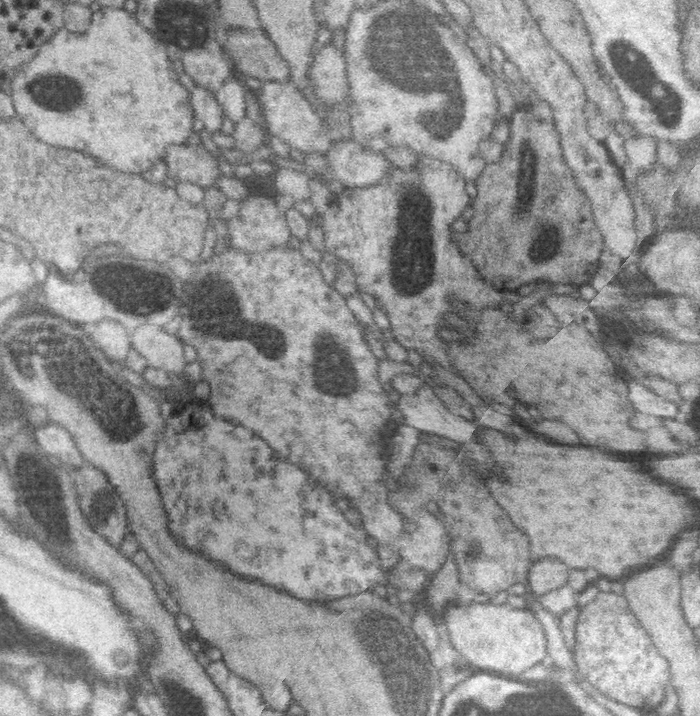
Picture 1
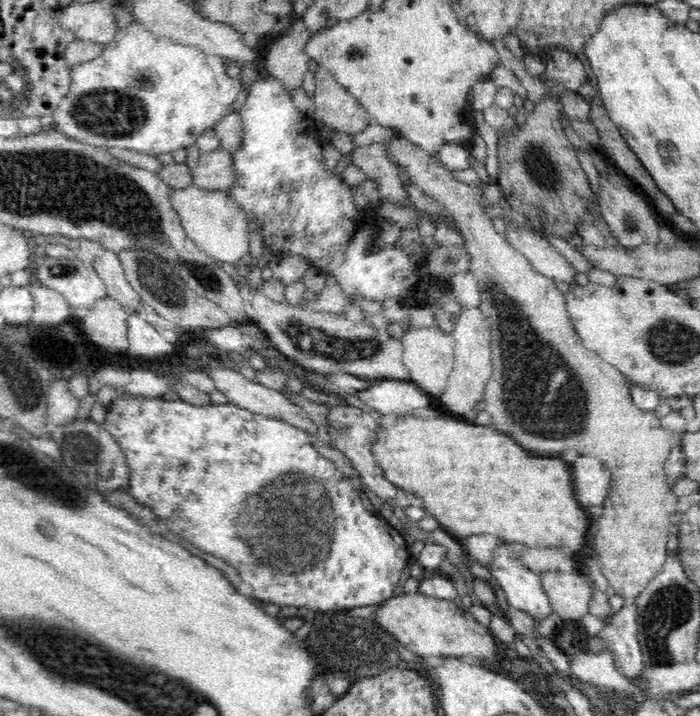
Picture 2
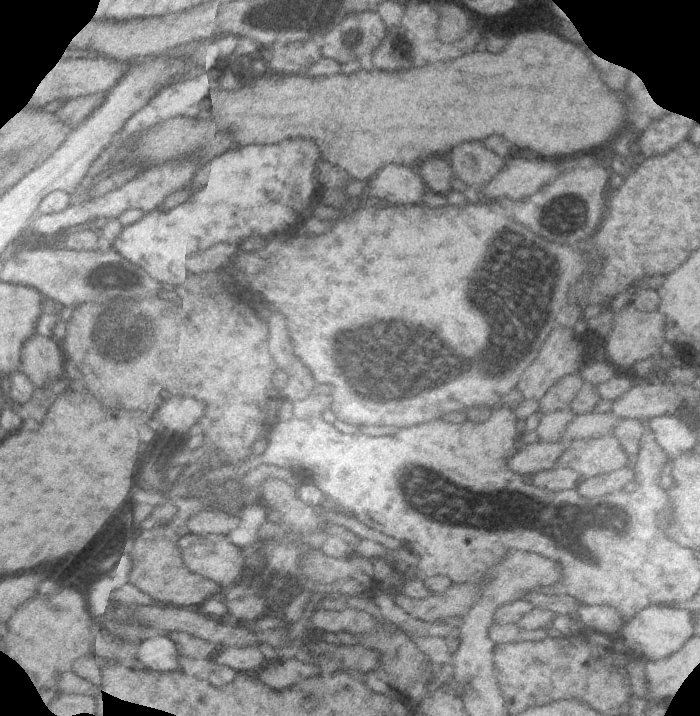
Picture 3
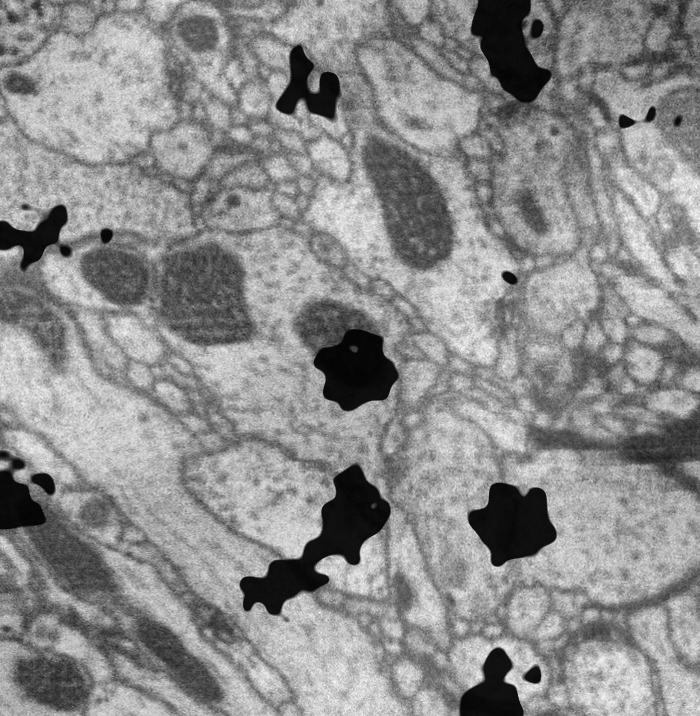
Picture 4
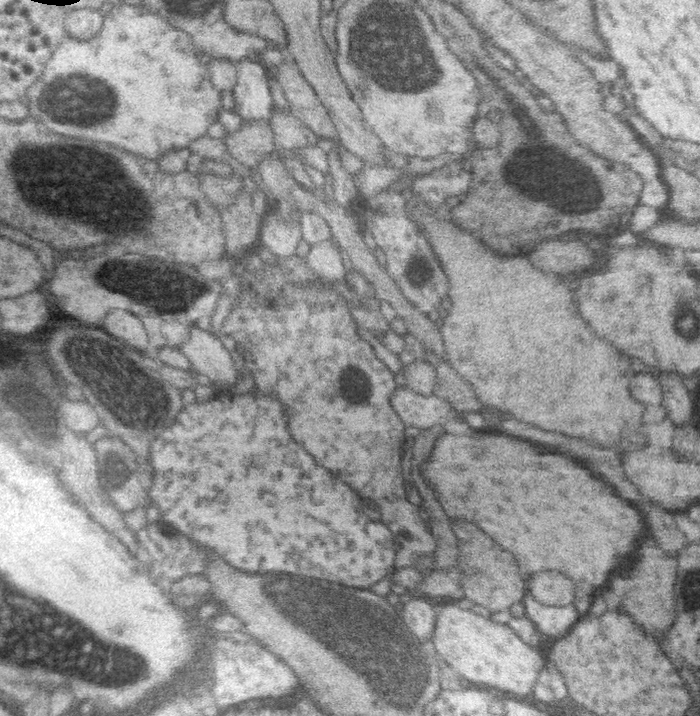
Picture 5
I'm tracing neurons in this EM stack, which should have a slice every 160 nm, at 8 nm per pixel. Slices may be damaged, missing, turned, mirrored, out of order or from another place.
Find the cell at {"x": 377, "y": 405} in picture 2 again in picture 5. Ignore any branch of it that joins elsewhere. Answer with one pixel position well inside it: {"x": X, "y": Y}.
{"x": 416, "y": 410}

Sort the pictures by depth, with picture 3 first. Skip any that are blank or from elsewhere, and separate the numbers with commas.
3, 4, 1, 5, 2

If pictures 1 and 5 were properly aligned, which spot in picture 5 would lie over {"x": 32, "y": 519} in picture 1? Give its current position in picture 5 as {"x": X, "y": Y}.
{"x": 42, "y": 491}

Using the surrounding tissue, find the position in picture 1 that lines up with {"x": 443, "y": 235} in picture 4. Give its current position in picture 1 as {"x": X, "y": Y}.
{"x": 432, "y": 255}

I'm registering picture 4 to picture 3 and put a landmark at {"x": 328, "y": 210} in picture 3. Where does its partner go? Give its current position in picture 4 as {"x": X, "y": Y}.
{"x": 263, "y": 455}

